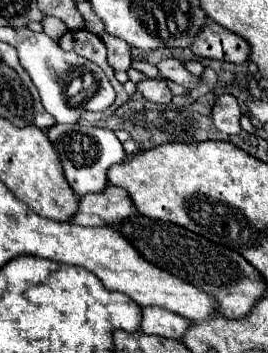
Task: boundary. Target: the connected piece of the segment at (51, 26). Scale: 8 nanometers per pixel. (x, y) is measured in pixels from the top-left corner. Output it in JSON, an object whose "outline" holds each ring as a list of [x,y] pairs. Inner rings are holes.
{"outline":[[[46,16],[41,21],[43,32],[53,40],[59,40],[60,37],[68,31],[68,28],[60,19],[54,16]]]}

